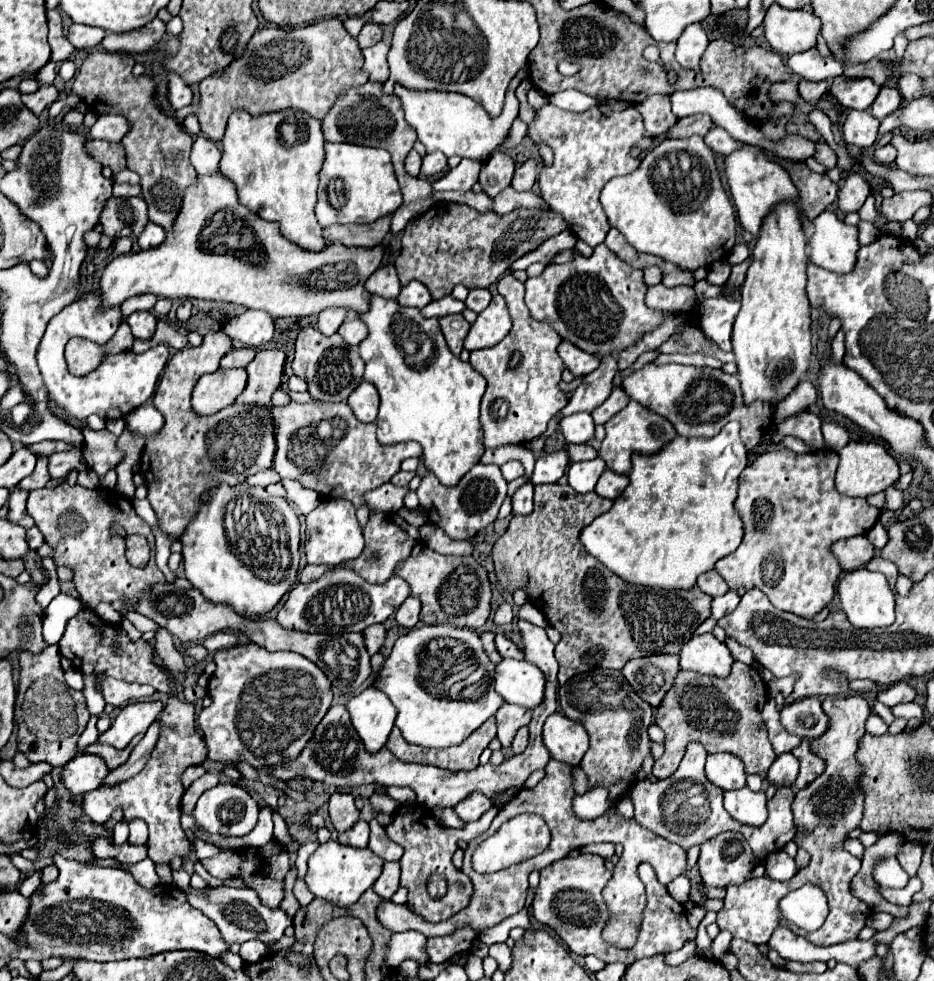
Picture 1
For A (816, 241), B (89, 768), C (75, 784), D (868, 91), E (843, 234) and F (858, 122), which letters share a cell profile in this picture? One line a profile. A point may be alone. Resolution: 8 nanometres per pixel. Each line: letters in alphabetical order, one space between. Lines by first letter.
A E
B C
D
F

